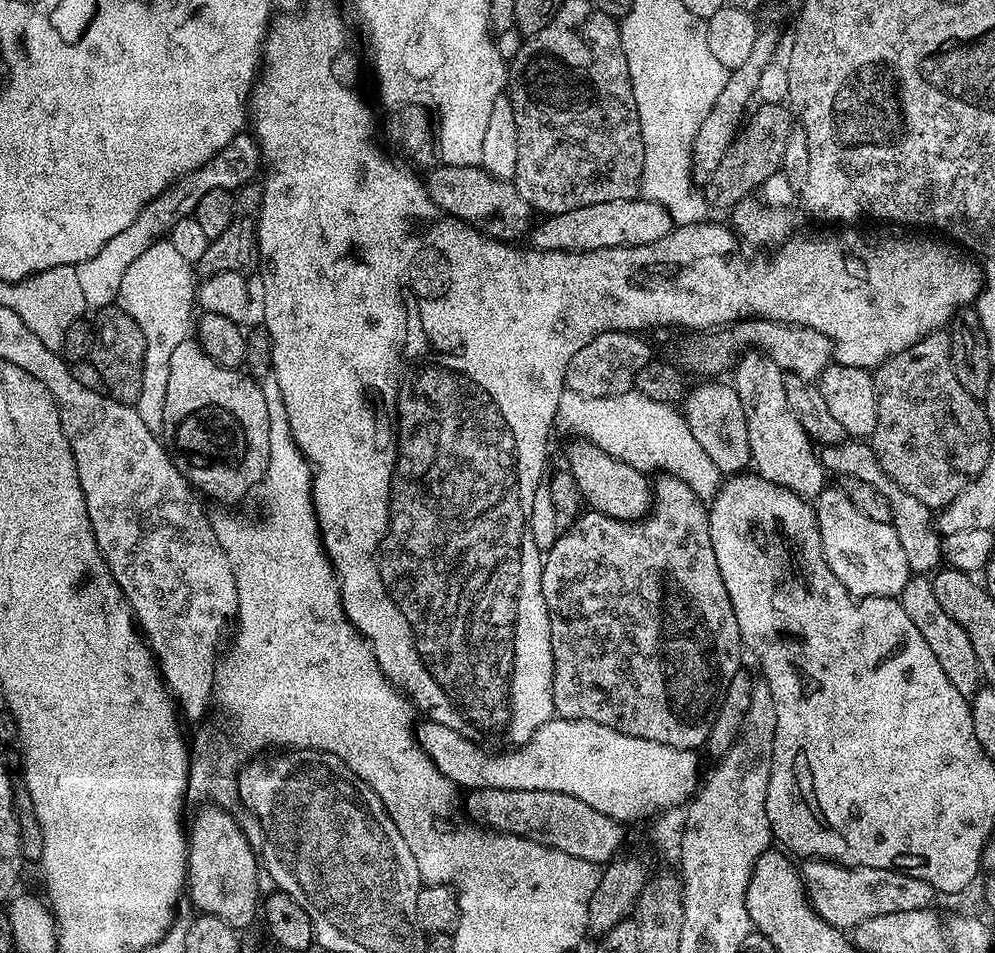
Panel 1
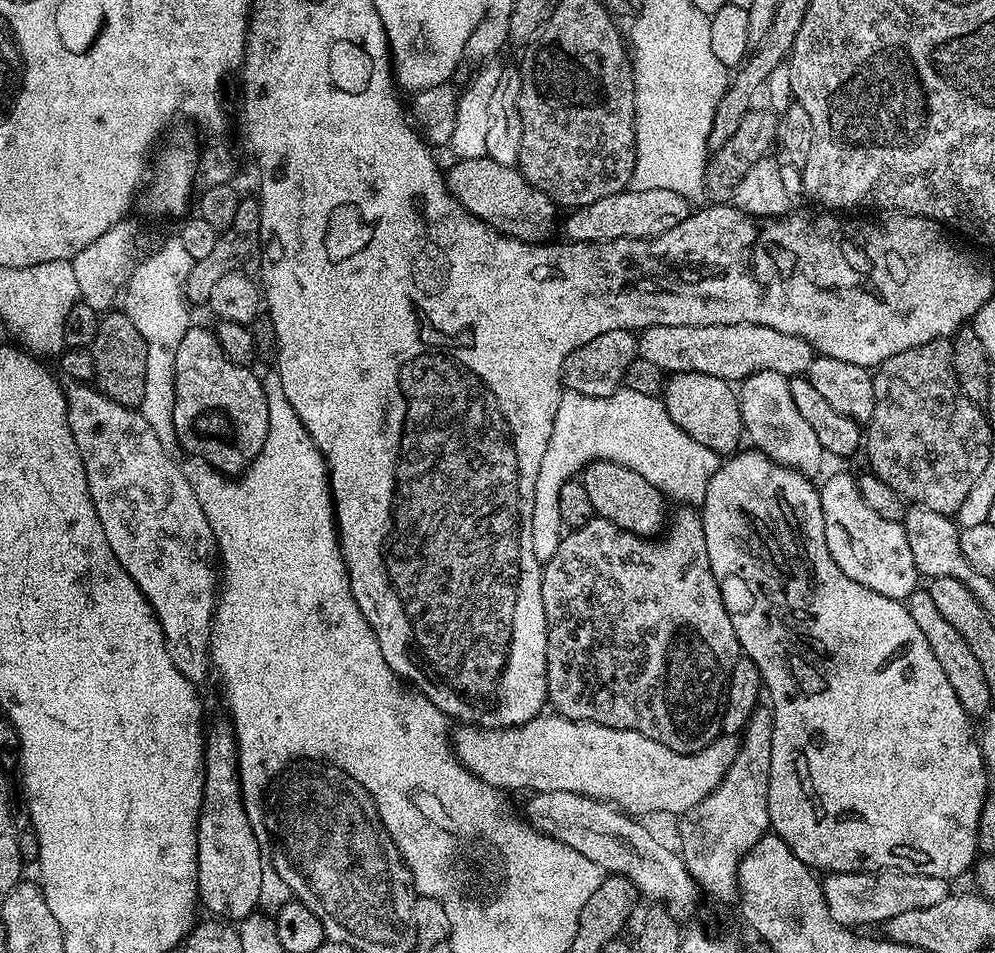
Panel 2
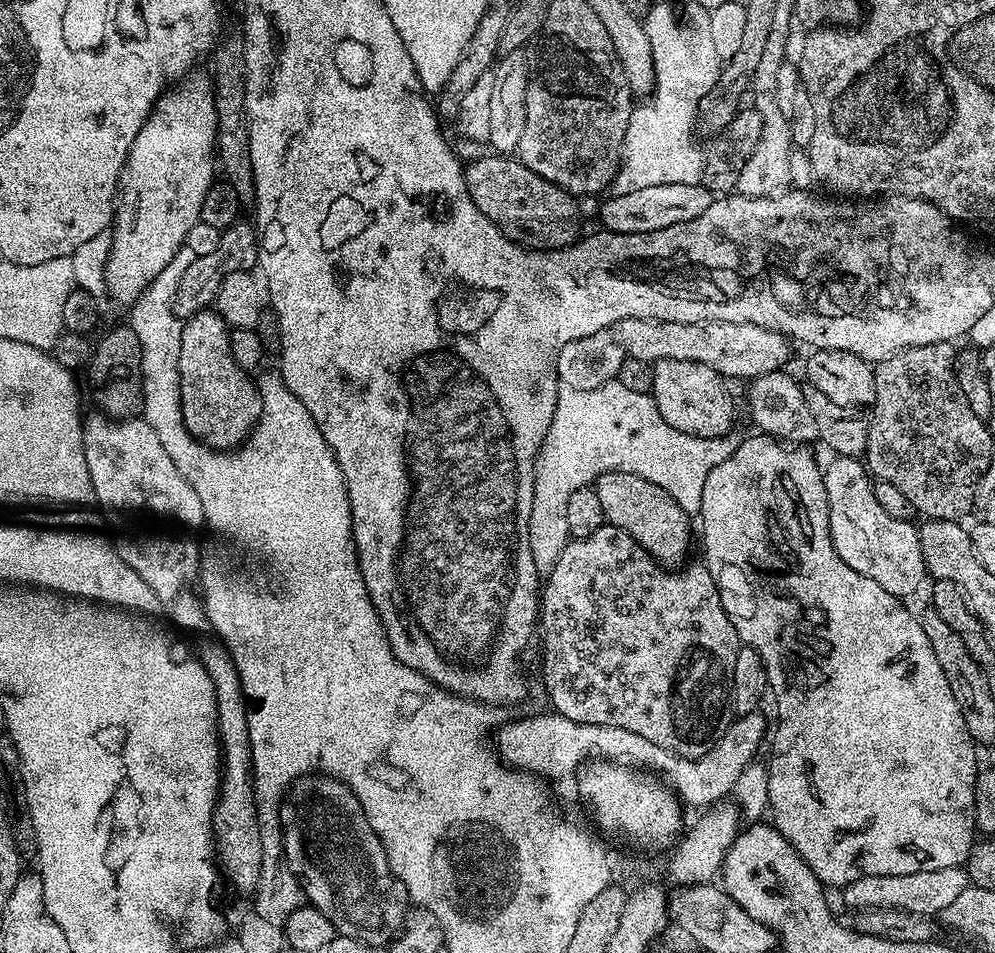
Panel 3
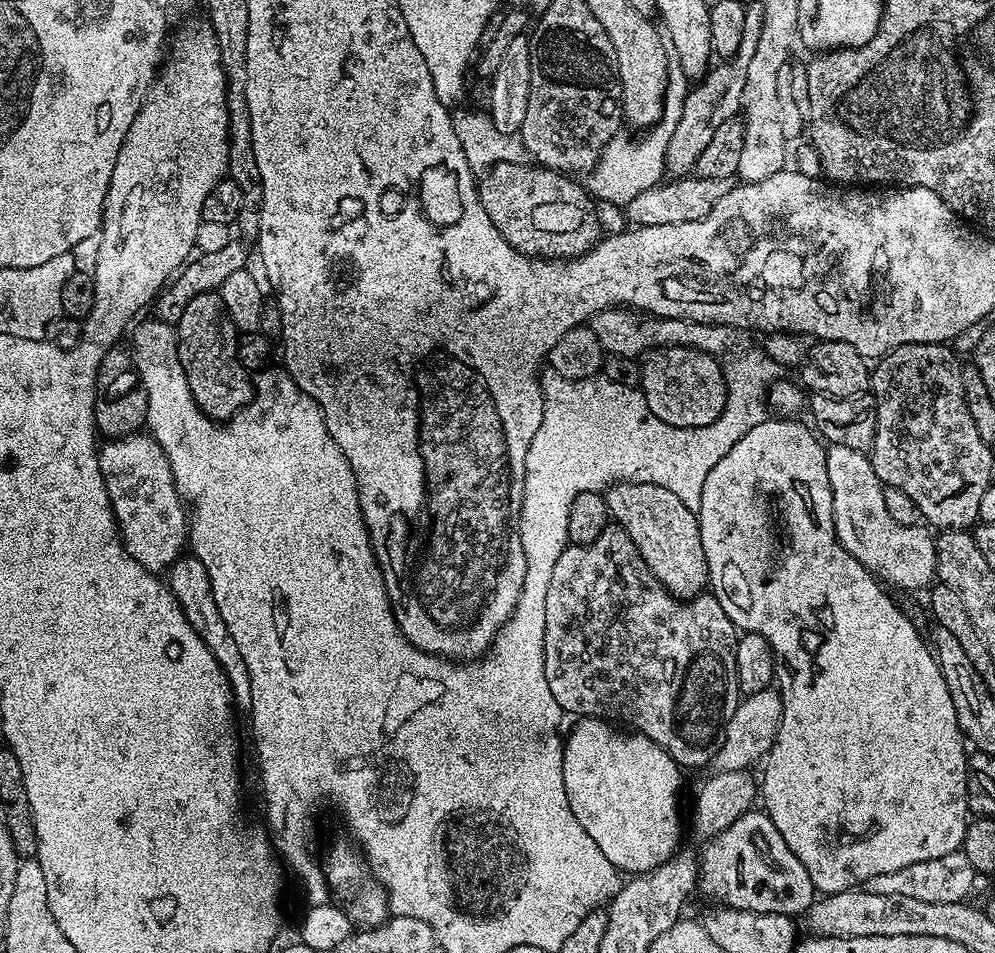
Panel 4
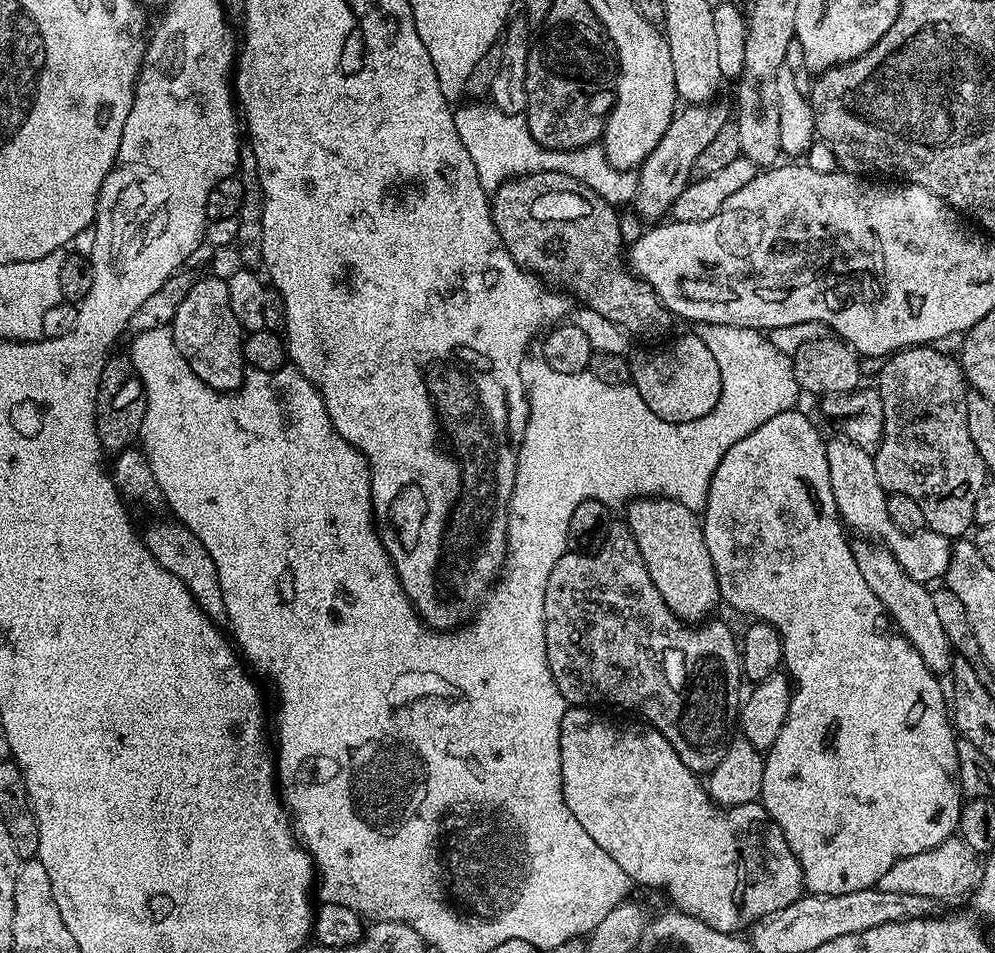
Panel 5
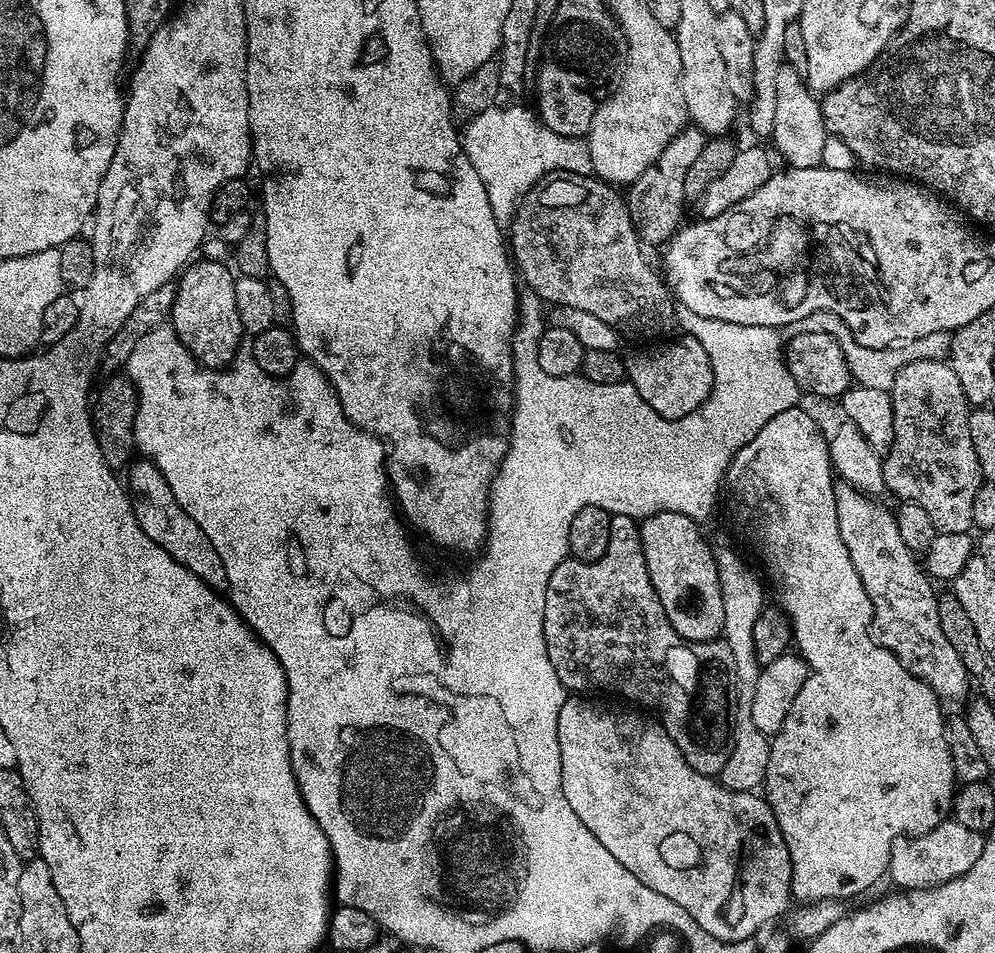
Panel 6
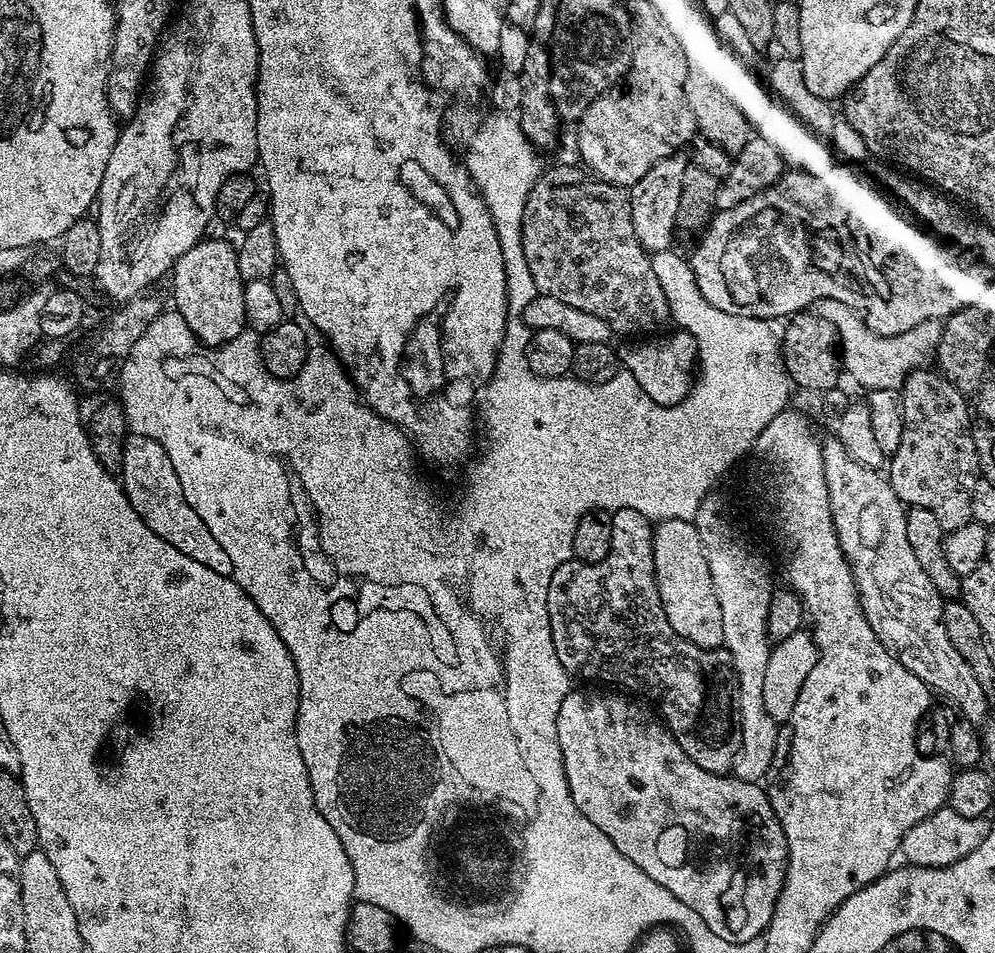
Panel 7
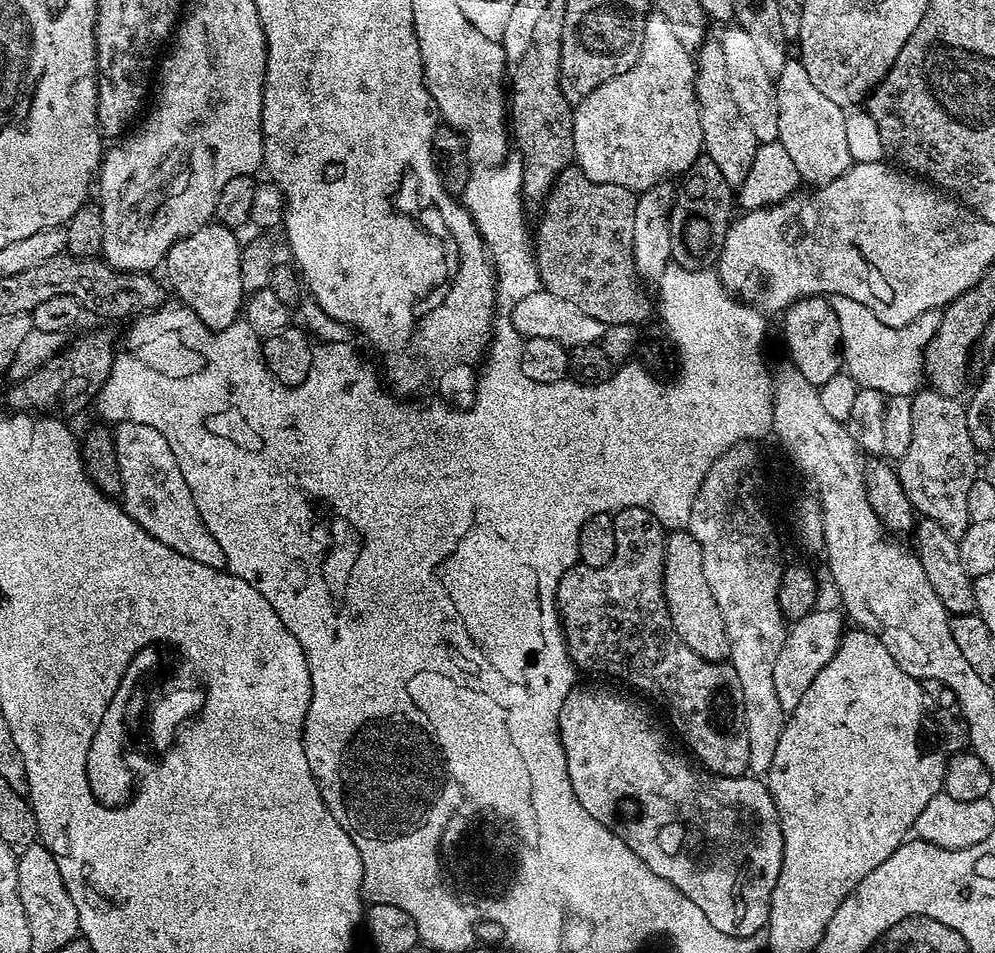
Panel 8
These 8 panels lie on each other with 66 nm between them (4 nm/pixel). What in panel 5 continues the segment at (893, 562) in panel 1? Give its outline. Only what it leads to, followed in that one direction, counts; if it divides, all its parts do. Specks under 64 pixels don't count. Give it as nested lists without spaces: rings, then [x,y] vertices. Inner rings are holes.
[[[846,438],[839,439],[827,441],[826,462],[830,466],[830,486],[834,490],[834,502],[840,511],[841,520],[853,533],[856,531],[860,538],[871,538],[889,548],[902,570],[906,570],[914,582],[928,586],[931,580],[939,581],[950,566],[953,541],[931,530],[907,534],[899,532],[894,522],[890,522],[890,514],[886,510],[888,496],[881,491],[872,461],[873,453],[862,450]]]

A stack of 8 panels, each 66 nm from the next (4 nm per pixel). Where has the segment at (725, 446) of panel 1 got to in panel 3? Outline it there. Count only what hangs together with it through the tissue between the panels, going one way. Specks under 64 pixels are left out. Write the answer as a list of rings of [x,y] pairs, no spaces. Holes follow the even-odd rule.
[[[660,359],[653,365],[650,395],[668,426],[684,434],[714,440],[733,429],[734,400],[726,384],[725,377],[705,363]]]

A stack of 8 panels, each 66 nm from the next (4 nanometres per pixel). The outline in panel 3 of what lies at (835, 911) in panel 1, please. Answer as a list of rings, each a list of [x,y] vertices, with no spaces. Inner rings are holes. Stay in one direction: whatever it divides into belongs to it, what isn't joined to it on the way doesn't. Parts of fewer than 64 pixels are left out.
[[[963,867],[946,870],[922,870],[918,874],[898,874],[897,876],[863,876],[850,884],[845,884],[842,895],[852,910],[870,908],[898,908],[906,912],[917,912],[929,918],[942,914],[962,890],[970,886],[967,871]]]

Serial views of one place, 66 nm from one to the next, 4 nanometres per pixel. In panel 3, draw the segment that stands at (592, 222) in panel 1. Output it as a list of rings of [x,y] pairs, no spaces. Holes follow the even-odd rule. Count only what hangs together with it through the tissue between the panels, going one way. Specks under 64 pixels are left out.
[[[666,183],[659,186],[646,186],[631,194],[613,195],[606,201],[600,216],[607,231],[616,233],[654,233],[680,222],[688,222],[704,214],[714,199],[711,189],[702,184]]]

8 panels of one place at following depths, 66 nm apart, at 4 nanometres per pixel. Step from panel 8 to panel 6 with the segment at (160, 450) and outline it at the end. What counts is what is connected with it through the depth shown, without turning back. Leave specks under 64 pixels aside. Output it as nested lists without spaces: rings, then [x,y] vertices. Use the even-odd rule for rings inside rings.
[[[147,458],[138,460],[127,469],[128,480],[126,476],[126,484],[131,492],[132,509],[138,526],[142,526],[145,534],[154,542],[158,542],[158,546],[162,546],[166,554],[170,554],[179,564],[186,566],[186,570],[202,578],[202,582],[206,582],[211,588],[223,589],[226,585],[226,566],[222,566],[222,558],[218,558],[218,550],[214,550],[206,534],[202,534],[198,522],[194,522],[190,514],[186,514],[182,506],[178,506],[178,498],[174,498],[158,466],[154,466]]]

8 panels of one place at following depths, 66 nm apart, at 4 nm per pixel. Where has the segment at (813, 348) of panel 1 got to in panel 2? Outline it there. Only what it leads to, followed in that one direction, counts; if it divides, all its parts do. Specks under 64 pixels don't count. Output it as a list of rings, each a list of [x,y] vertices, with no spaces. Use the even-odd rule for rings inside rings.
[[[715,324],[714,326],[650,326],[635,337],[636,355],[654,362],[666,374],[697,372],[729,382],[745,380],[750,374],[774,370],[789,378],[803,376],[814,355],[812,345],[801,336],[782,334],[757,324]]]

